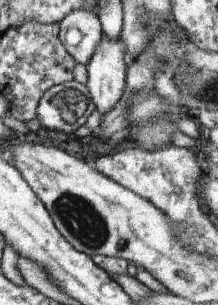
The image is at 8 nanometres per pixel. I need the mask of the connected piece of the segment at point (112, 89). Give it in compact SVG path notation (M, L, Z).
M103 33L99 39L99 44L95 47L93 56L85 64L88 72L86 85L94 105L101 114L101 118L119 102L124 93L124 88L126 87L126 65L128 63L125 52L125 43L120 39L120 36L112 39Z

